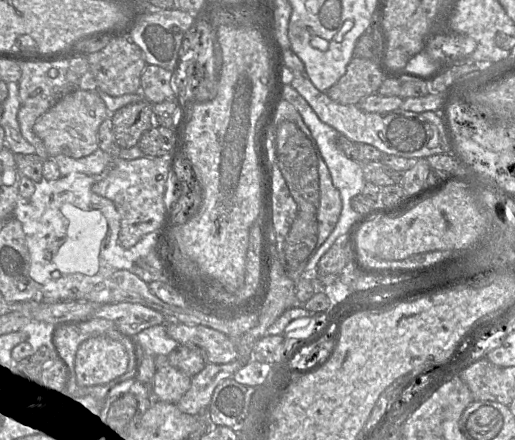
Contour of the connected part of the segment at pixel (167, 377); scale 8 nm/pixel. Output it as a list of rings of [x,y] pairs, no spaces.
[[[170,364],[156,370],[152,399],[176,404],[189,390],[191,377]]]

